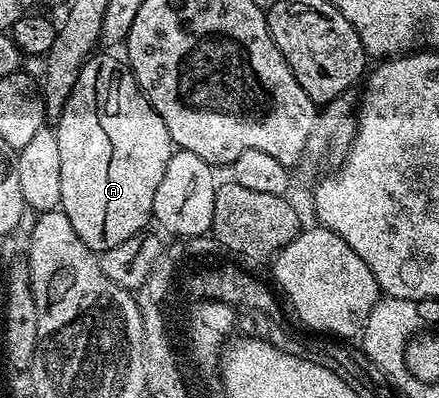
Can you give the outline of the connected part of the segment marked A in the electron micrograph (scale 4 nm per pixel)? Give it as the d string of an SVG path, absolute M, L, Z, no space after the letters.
M115 53L99 54L92 54L88 58L87 64L81 69L81 73L77 77L77 85L73 85L73 93L54 128L57 149L61 149L61 201L59 207L65 213L65 217L69 217L69 225L73 225L77 237L81 237L81 241L85 241L87 248L96 253L105 249L113 249L113 245L121 245L121 241L129 241L129 237L140 234L146 228L143 226L147 222L149 224L152 222L153 193L157 193L157 185L161 185L161 177L165 177L165 165L169 165L169 157L173 150L171 134L169 129L165 129L165 121L161 121L157 109L153 109L153 105L146 99L145 93L139 90L139 82L135 80L130 66L120 56L119 60Z

